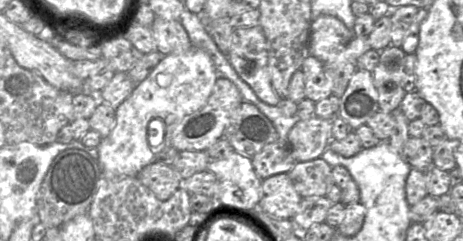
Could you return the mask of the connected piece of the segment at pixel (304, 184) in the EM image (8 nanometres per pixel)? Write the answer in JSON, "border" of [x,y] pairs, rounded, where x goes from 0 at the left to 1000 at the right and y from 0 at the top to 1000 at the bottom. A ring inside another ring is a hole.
{"border":[[[695,656],[639,672],[622,726],[652,822],[704,813],[719,751],[717,693]]]}

